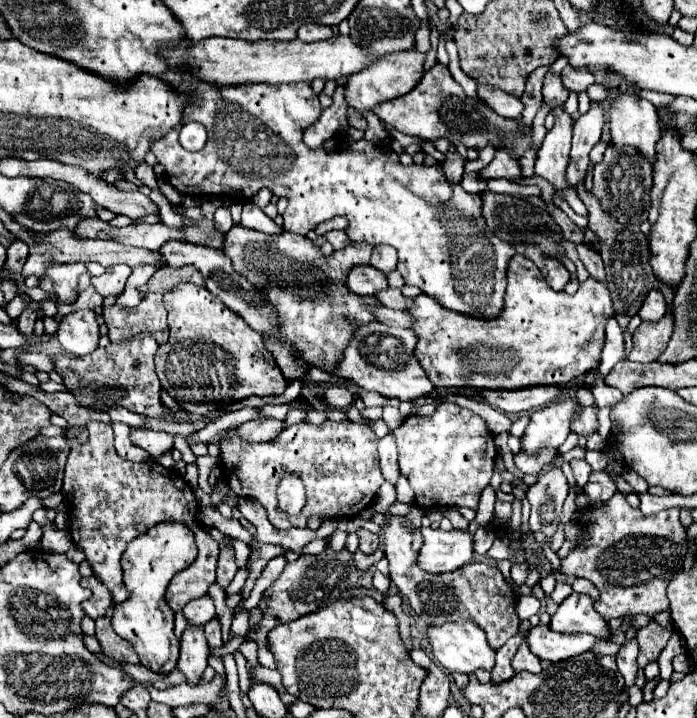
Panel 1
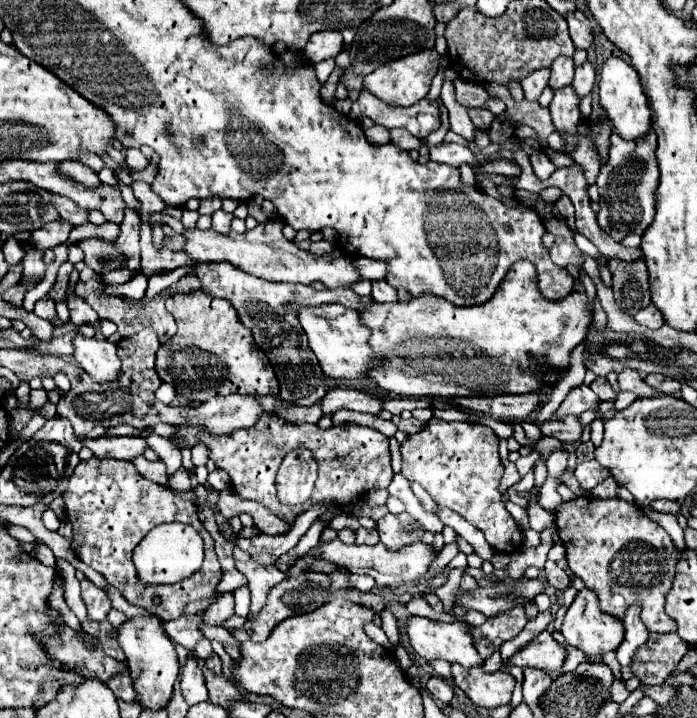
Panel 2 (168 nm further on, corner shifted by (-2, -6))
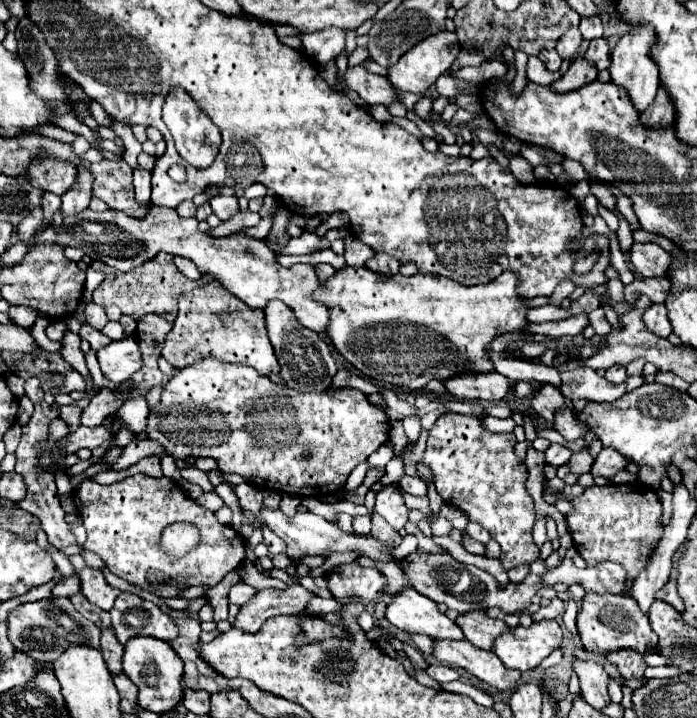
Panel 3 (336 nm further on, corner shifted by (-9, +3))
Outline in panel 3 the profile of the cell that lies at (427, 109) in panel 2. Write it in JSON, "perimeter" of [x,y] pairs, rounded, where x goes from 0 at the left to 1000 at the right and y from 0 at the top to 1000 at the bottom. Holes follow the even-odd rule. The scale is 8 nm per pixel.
{"perimeter":[[[518,91],[501,93],[492,104],[492,113],[529,146],[558,146],[561,138],[570,135],[564,118],[558,118],[552,107],[532,102]]]}

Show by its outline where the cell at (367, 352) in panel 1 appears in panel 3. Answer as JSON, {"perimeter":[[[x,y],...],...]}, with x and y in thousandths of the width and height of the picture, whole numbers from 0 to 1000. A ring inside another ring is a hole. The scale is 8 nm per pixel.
{"perimeter":[[[217,288],[211,305],[188,305],[174,294],[162,294],[162,313],[179,325],[182,330],[182,355],[162,358],[156,352],[156,369],[174,377],[188,377],[197,369],[220,361],[225,352],[237,350],[245,355],[260,355],[277,364],[288,383],[297,383],[317,394],[329,408],[343,414],[360,430],[380,430],[386,419],[406,419],[426,442],[435,455],[449,458],[458,467],[466,467],[469,455],[469,428],[446,419],[446,408],[455,403],[458,389],[452,383],[449,369],[420,369],[415,375],[397,369],[395,352],[389,347],[357,327],[331,327],[331,330],[303,330],[283,319],[283,305],[257,302],[251,291]]]}

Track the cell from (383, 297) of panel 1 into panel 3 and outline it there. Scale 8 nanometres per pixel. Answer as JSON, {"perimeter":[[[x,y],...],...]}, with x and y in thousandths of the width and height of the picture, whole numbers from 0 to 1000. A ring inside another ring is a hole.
{"perimeter":[[[538,352],[532,361],[524,364],[524,369],[538,377],[538,380],[549,380],[549,383],[567,383],[572,380],[572,364],[567,364],[567,358],[555,355],[555,352]]]}

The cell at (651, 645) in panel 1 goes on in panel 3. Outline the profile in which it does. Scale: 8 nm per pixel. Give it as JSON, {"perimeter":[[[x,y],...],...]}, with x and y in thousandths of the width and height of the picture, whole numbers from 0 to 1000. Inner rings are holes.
{"perimeter":[[[888,907],[888,909],[871,909],[871,921],[879,923],[888,932],[888,940],[894,946],[925,946],[925,921],[911,907]]]}

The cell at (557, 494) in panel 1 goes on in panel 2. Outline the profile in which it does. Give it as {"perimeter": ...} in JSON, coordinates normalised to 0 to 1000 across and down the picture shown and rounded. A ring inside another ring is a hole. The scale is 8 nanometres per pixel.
{"perimeter":[[[795,627],[786,641],[783,641],[783,655],[786,655],[786,663],[795,666],[801,674],[806,674],[806,660],[812,655],[812,643],[815,643],[815,632],[809,627]]]}

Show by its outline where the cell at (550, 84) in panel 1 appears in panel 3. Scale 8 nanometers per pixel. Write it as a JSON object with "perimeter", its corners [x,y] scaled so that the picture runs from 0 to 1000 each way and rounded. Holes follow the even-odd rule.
{"perimeter":[[[816,40],[802,57],[799,57],[799,74],[808,79],[808,82],[819,82],[819,77],[831,68],[836,52],[831,46],[831,40]]]}

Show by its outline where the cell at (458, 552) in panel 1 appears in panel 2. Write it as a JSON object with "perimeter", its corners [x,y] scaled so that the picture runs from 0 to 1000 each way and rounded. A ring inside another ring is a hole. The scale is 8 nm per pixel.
{"perimeter":[[[482,749],[482,752],[471,755],[471,758],[462,758],[459,774],[465,780],[496,788],[502,797],[534,802],[542,816],[565,819],[565,816],[574,816],[577,811],[580,813],[594,813],[600,805],[614,799],[620,783],[628,777],[628,769],[623,766],[620,758],[608,758],[608,755],[597,755],[591,760],[582,760],[580,766],[554,766],[554,760],[545,758],[545,755],[539,760],[514,760],[514,758],[496,760],[494,755],[488,755]]]}

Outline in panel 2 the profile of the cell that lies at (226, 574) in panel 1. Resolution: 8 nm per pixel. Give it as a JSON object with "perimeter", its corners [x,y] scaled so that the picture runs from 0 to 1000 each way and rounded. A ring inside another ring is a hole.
{"perimeter":[[[316,825],[307,838],[296,847],[293,866],[298,872],[319,872],[330,858],[336,858],[336,827],[333,825]]]}

